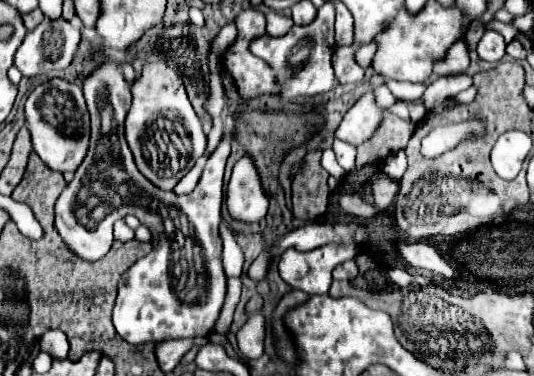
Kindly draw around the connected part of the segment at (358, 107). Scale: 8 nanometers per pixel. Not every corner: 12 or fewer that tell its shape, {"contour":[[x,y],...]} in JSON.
{"contour":[[372,93],[344,115],[336,137],[364,143],[378,129],[382,111]]}

